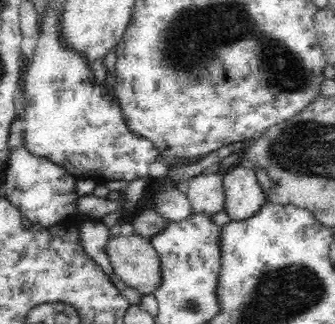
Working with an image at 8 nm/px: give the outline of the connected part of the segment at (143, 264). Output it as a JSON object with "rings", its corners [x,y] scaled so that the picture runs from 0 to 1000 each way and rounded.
{"rings":[[[403,719],[385,728],[325,728],[313,775],[337,843],[379,886],[445,910],[478,883],[481,858],[490,858],[478,790],[448,735]]]}

